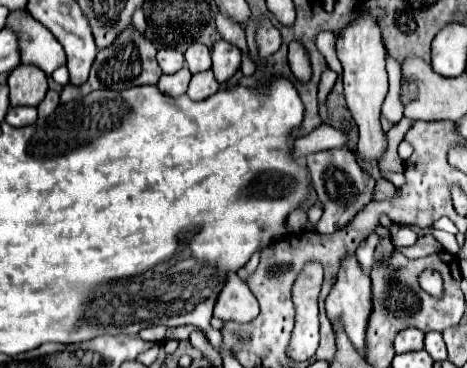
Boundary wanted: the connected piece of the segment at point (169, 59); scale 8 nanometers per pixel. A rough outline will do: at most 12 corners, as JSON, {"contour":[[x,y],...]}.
{"contour":[[159,50],[157,62],[163,74],[173,74],[185,66],[177,50]]}

